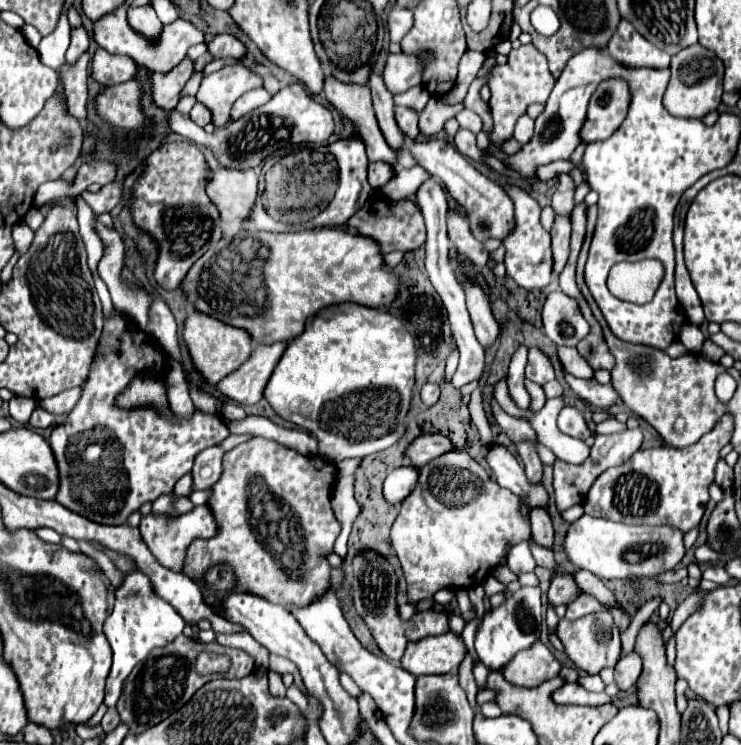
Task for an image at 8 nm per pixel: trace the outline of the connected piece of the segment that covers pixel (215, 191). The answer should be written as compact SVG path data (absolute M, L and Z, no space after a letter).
M219 168L209 172L205 190L217 206L221 220L245 220L257 194L257 174L253 170L239 172L237 168Z

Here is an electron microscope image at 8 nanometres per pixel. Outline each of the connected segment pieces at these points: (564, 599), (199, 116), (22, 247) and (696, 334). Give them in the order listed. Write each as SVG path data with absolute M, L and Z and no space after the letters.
M565 574L565 576L557 576L551 580L551 588L547 592L547 602L553 604L553 606L559 606L559 604L569 604L581 590L577 588L577 584L573 582L571 574Z
M195 104L189 116L191 116L191 120L193 120L195 124L199 124L201 128L205 128L205 126L211 122L211 116L209 116L209 112L207 112L207 110L205 110L201 104Z
M19 222L13 230L13 240L15 240L15 252L19 256L23 256L27 250L29 250L29 244L33 242L33 230L25 224L25 222Z
M685 322L683 326L681 326L681 332L679 332L679 342L689 350L689 352L699 352L701 350L701 344L703 344L703 334L701 334L701 330L695 326L695 324L691 324L691 322Z

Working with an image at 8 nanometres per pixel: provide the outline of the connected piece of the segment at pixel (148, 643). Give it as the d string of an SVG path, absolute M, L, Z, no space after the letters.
M141 572L127 574L117 586L115 596L117 598L115 598L113 612L105 620L105 636L113 648L113 666L106 680L103 700L107 708L113 708L117 704L123 680L131 674L131 668L137 662L141 662L155 646L165 646L171 640L175 640L185 628L185 620L177 614L177 610L171 608L167 600L155 594L151 580Z

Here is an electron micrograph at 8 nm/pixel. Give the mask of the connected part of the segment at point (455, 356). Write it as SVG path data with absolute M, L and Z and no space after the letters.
M457 348L454 349L452 354L449 356L449 358L446 361L445 366L445 382L450 382L459 362L459 351Z

